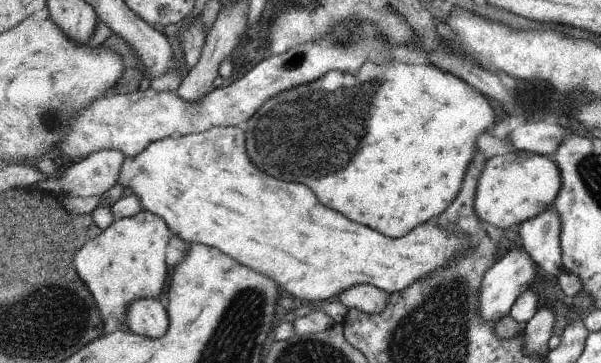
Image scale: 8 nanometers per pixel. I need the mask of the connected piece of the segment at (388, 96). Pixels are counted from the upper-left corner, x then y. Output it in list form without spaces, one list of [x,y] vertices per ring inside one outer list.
[[[390,62],[387,63],[387,66],[371,63],[359,67],[358,73],[329,71],[313,83],[305,83],[305,85],[299,85],[293,89],[286,89],[283,93],[271,97],[269,101],[263,103],[262,109],[253,119],[245,124],[245,147],[247,147],[247,157],[251,159],[251,163],[257,169],[261,169],[265,175],[271,175],[271,177],[283,179],[283,181],[303,183],[311,191],[315,191],[315,195],[319,195],[319,201],[323,205],[347,215],[351,221],[363,223],[371,229],[377,229],[383,235],[400,238],[411,233],[415,227],[429,222],[430,219],[439,218],[451,207],[451,201],[455,197],[459,197],[457,193],[463,187],[463,183],[461,183],[463,173],[465,173],[465,169],[473,157],[473,151],[475,151],[475,139],[481,131],[488,133],[487,131],[494,127],[497,122],[495,113],[497,111],[491,109],[487,99],[483,95],[479,95],[467,81],[463,81],[461,77],[457,77],[449,71],[444,71],[443,68],[433,65],[433,63],[409,65],[409,63]]]

